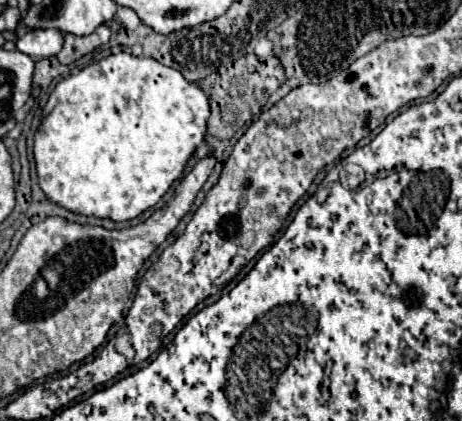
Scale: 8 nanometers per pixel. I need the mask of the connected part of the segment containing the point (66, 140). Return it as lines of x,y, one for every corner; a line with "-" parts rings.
127,52
111,54
83,68
79,74
61,80
51,92
35,134
33,152
39,186
49,200
71,212
113,218
115,222
131,220
157,204
183,174
185,164
203,142
209,114
209,98
205,92
197,84
187,82
177,70
153,58
139,58

